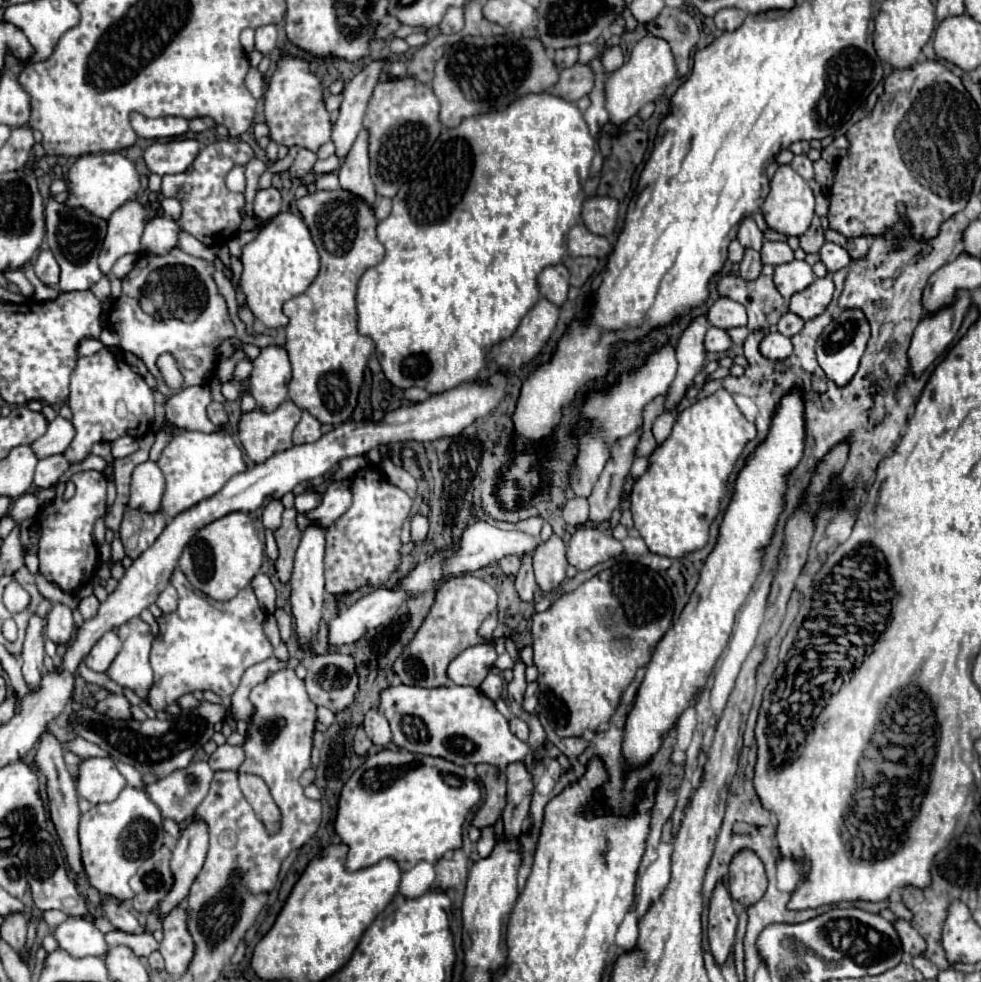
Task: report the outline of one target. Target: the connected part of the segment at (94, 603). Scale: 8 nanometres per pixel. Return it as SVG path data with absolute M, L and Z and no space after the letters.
M88 596L88 598L82 598L82 600L80 600L78 610L80 610L80 614L84 616L84 620L88 620L88 618L94 618L94 616L96 616L98 606L100 606L100 602L96 600L96 596Z

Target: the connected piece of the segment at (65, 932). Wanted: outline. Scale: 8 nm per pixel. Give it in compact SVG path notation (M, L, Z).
M82 918L64 920L56 928L54 938L58 940L60 948L66 950L74 958L104 956L108 952L108 944L104 940L104 934L94 924L90 924Z

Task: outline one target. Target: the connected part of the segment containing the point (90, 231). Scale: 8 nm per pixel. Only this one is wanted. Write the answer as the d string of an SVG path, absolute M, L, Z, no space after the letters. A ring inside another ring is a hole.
M56 200L46 204L46 242L60 264L60 292L72 290L90 290L100 278L102 272L98 268L98 254L106 234L106 220L88 214L86 210L72 210Z

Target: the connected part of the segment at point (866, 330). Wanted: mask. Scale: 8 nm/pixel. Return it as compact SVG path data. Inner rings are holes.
M844 310L844 312L840 312L838 318L834 318L824 328L824 332L818 338L816 356L818 356L818 364L822 366L822 370L826 372L826 376L834 384L844 386L844 384L848 384L852 380L852 376L858 370L860 358L862 358L862 354L866 350L868 338L870 338L870 326L868 326L868 320L864 318L862 310Z

